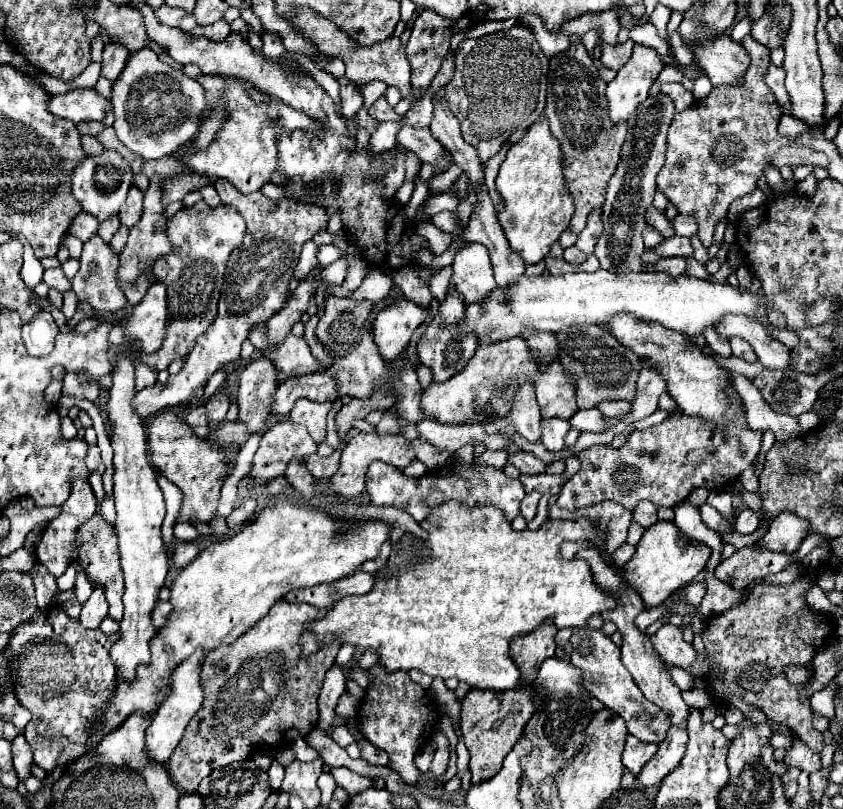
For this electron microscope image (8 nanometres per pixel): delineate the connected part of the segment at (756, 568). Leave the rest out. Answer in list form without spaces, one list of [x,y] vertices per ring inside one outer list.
[[[748,545],[736,551],[732,557],[724,559],[716,567],[714,575],[734,589],[744,589],[748,583],[762,579],[768,573],[778,573],[786,565],[796,563],[794,559],[796,555],[790,553],[766,551],[766,549],[758,549],[756,545]]]

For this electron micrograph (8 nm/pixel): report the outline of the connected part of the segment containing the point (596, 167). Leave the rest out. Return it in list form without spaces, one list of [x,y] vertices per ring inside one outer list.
[[[570,45],[566,51],[550,59],[548,69],[548,95],[544,109],[552,135],[560,141],[562,167],[566,187],[574,197],[574,217],[570,231],[580,233],[592,209],[602,207],[606,185],[618,165],[618,153],[626,137],[626,123],[614,125],[606,107],[606,83],[598,75],[592,57],[584,45]]]

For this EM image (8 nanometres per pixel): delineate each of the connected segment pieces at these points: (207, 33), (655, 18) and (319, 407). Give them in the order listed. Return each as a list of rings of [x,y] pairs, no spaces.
[[[220,19],[212,25],[206,25],[206,27],[196,27],[192,29],[192,35],[202,35],[202,37],[210,37],[210,39],[216,39],[216,41],[222,41],[230,35],[230,23]]]
[[[656,5],[654,13],[648,17],[648,21],[652,21],[652,25],[658,29],[660,37],[666,37],[666,33],[664,33],[664,31],[666,31],[666,25],[668,25],[670,13],[672,13],[672,9],[670,9],[670,7],[666,7],[666,5]]]
[[[300,399],[290,411],[290,421],[308,427],[314,441],[320,443],[326,437],[326,415],[330,413],[330,409],[332,409],[330,401],[314,403],[310,399]]]

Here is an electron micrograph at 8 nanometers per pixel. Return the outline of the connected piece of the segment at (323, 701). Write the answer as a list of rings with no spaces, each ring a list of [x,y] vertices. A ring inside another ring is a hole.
[[[334,665],[332,669],[328,669],[326,677],[324,677],[324,685],[318,697],[318,727],[322,731],[330,731],[332,721],[334,721],[334,707],[338,697],[346,691],[346,675],[344,675],[344,667],[342,665]]]

